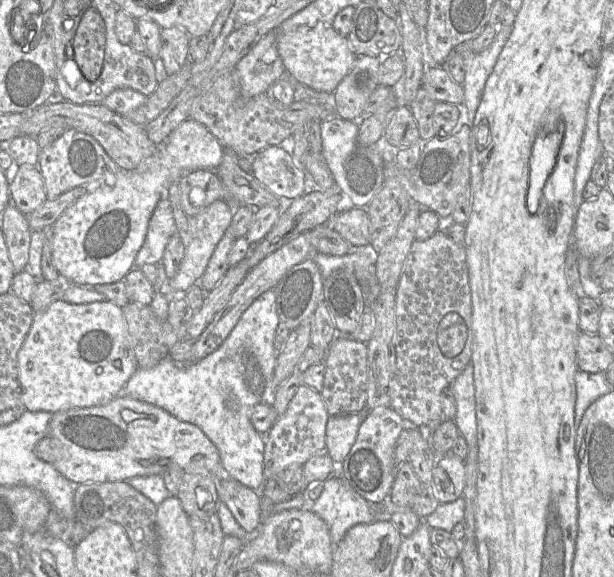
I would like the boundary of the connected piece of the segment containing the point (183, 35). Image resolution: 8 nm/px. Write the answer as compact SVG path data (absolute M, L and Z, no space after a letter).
M180 27L161 29L159 59L167 76L178 73L189 60L190 36Z

